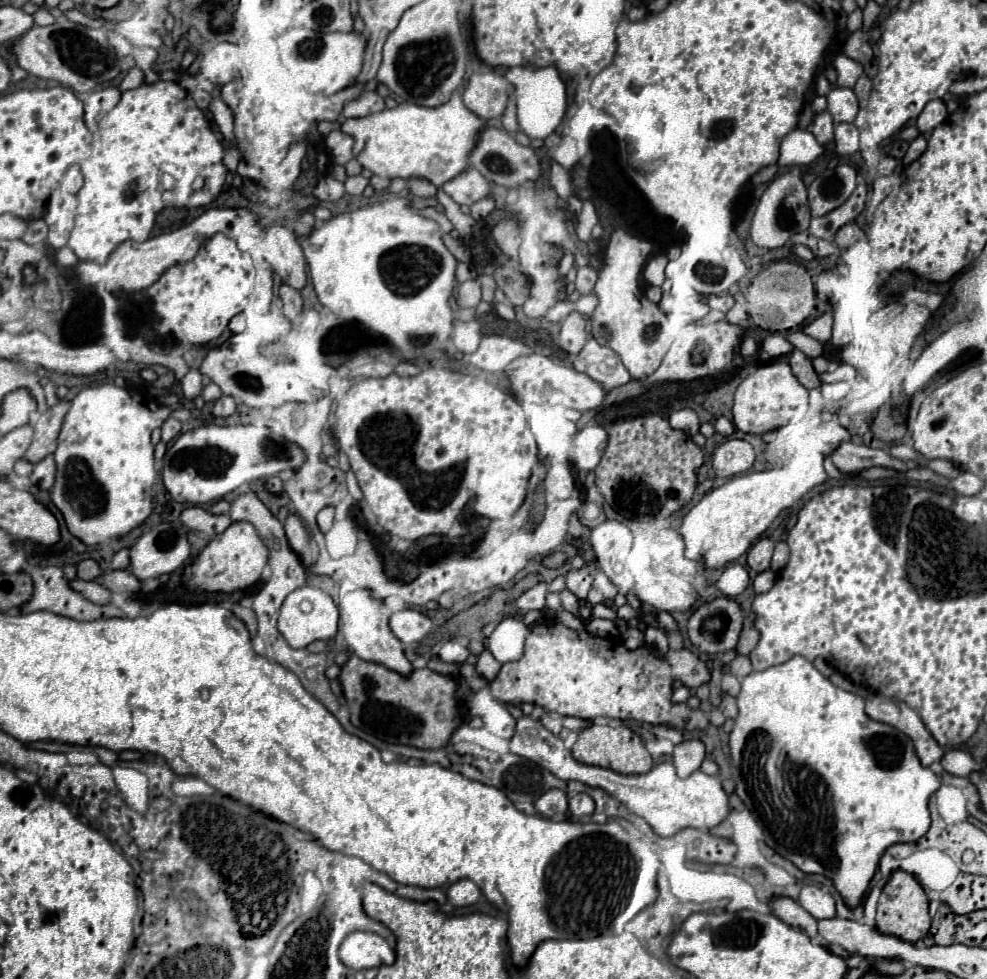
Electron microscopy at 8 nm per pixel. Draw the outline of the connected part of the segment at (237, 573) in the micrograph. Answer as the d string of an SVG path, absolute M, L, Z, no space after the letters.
M233 522L221 536L215 536L205 546L201 556L187 566L185 574L193 588L201 588L205 592L233 592L233 590L243 590L255 584L267 560L269 560L269 548L259 538L253 524Z

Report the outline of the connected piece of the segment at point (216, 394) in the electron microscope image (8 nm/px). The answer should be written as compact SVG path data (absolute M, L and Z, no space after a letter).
M210 378L210 383L203 388L201 395L206 403L213 403L218 400L220 396L227 394L223 394L223 390L221 390L221 388L219 388Z

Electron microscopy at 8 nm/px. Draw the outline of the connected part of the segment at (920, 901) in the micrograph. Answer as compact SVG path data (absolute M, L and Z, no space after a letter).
M903 870L891 872L889 880L881 890L879 904L877 904L877 930L885 934L901 936L903 940L909 940L909 942L917 942L925 938L925 934L929 932L929 926L931 926L929 900L921 884L917 884L917 880L909 872L903 872Z

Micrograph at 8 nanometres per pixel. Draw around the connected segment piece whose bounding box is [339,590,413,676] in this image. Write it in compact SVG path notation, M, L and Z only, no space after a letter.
M353 590L339 598L339 628L349 648L367 662L377 662L389 670L407 676L411 674L413 666L403 654L403 644L393 636L389 628L389 618L391 618L391 610L385 606L383 600L373 598L371 590Z

